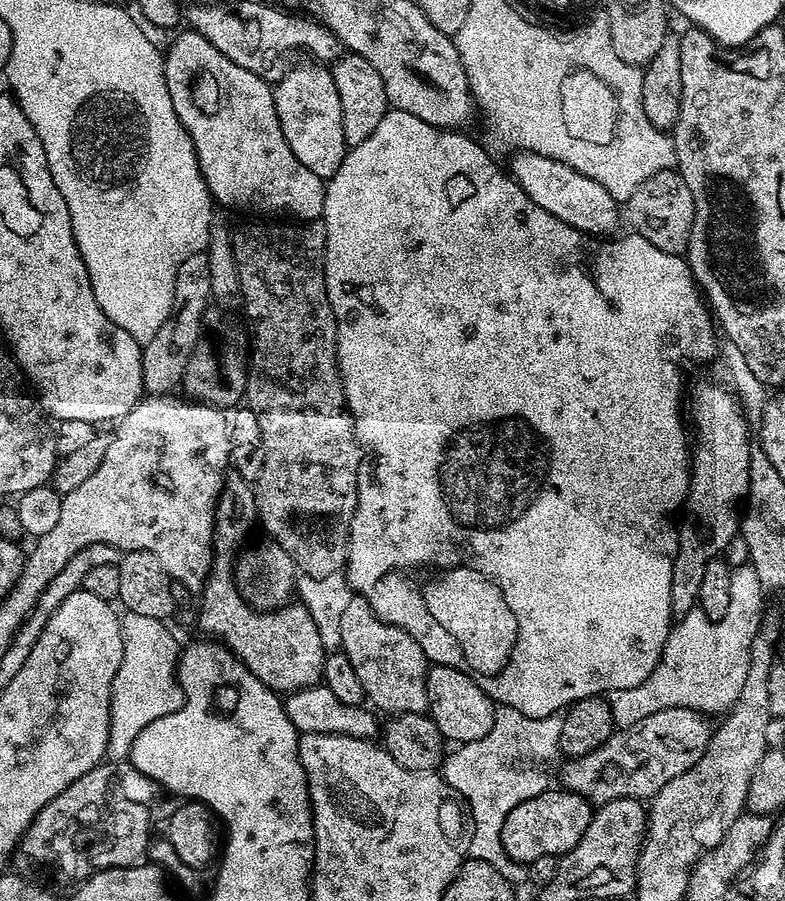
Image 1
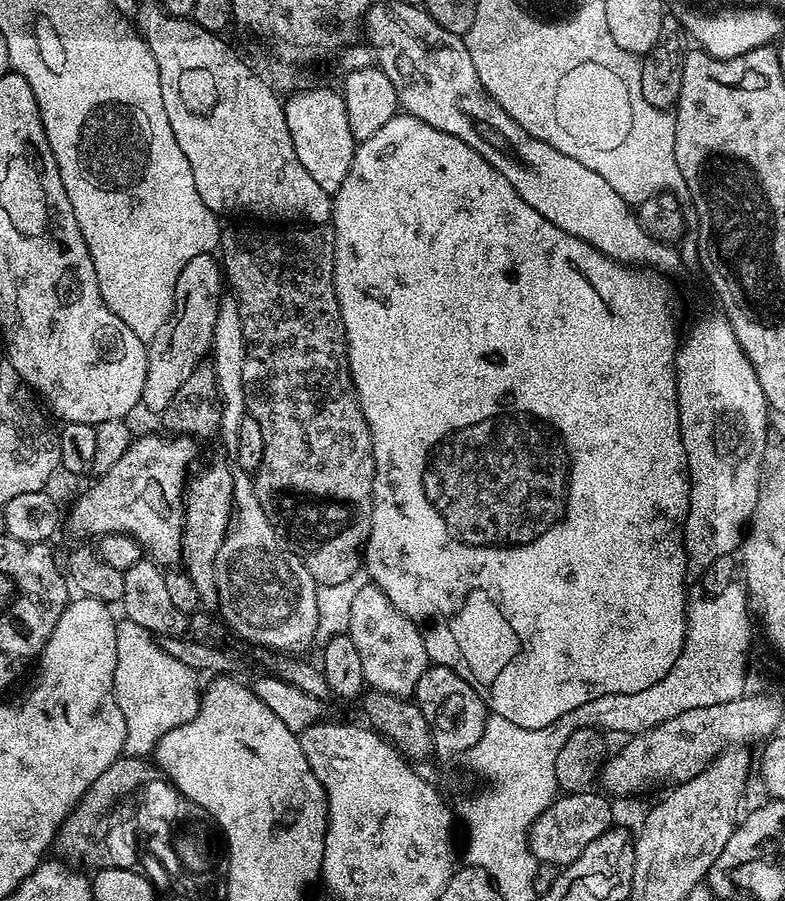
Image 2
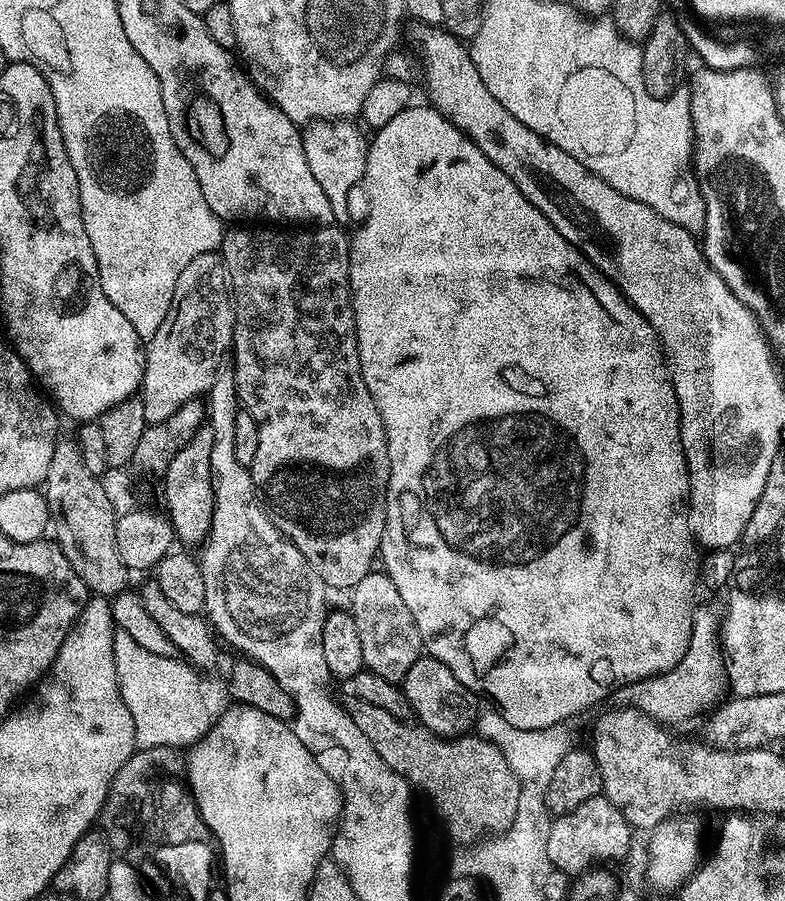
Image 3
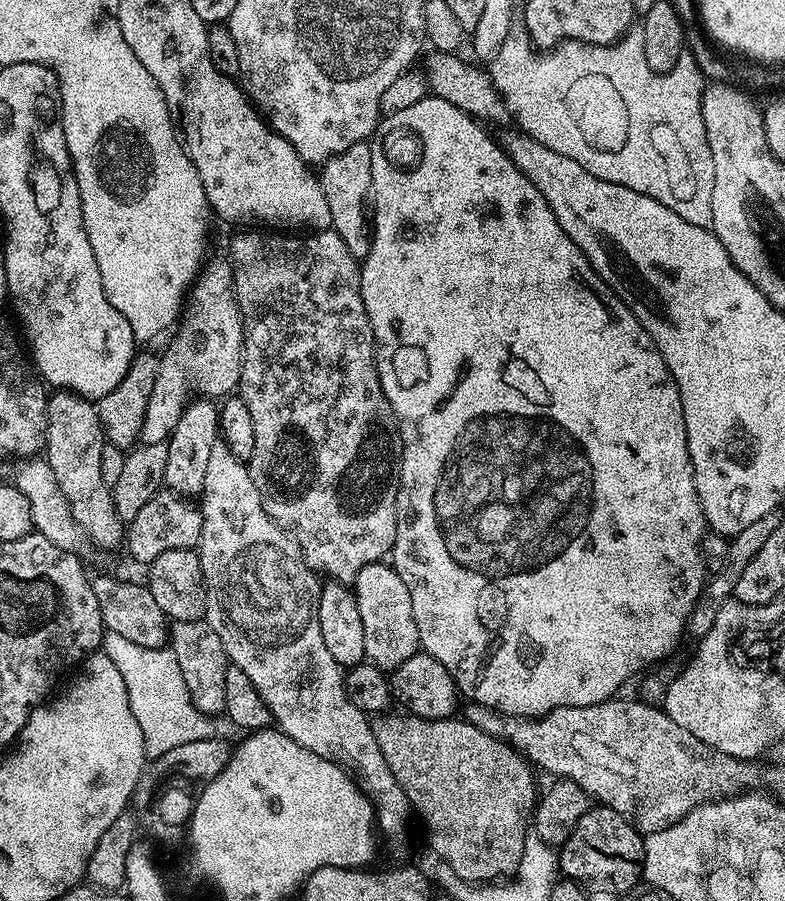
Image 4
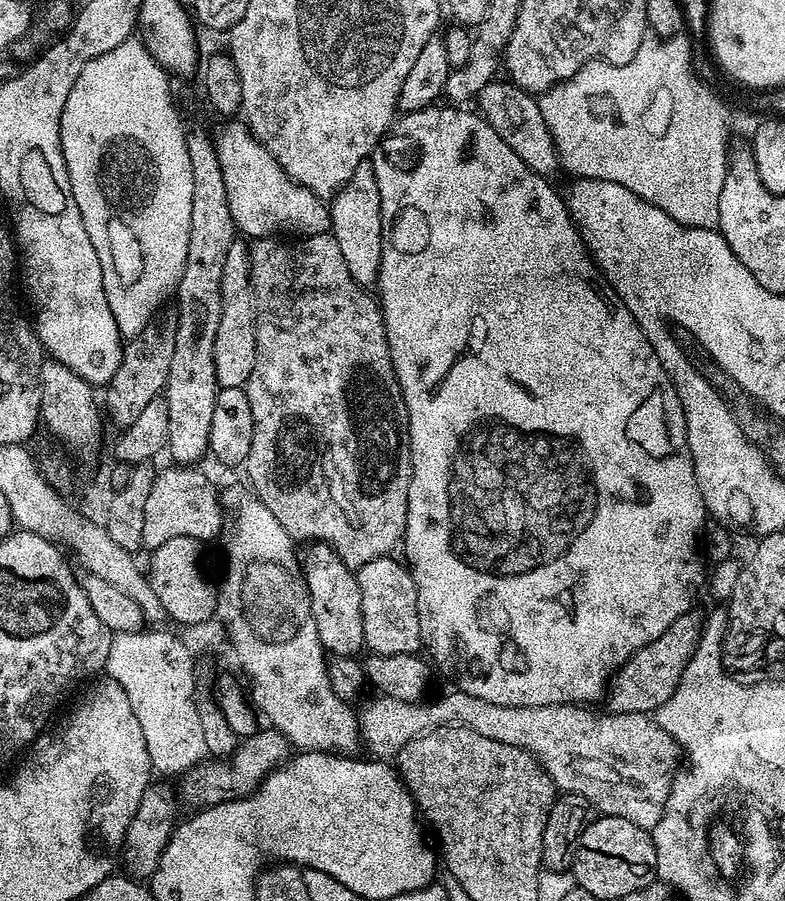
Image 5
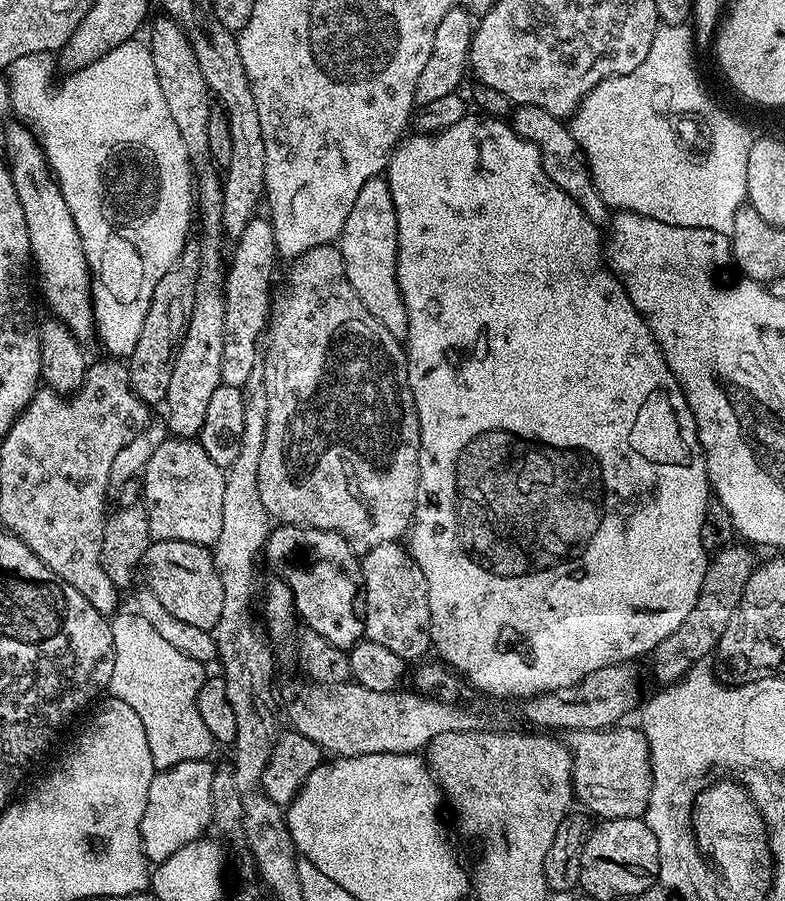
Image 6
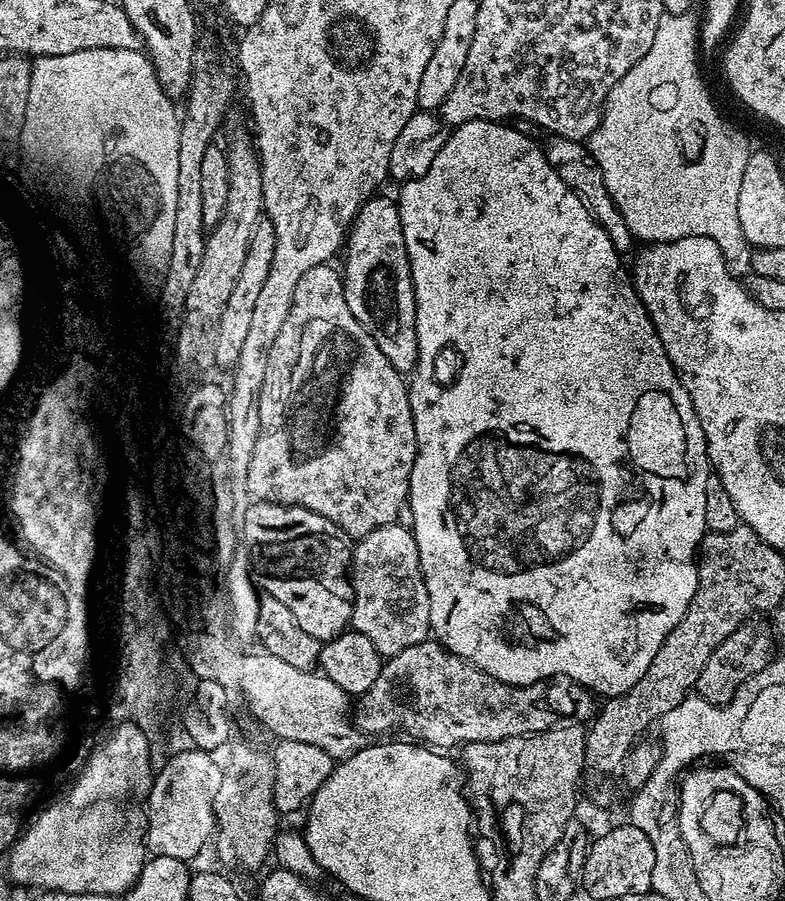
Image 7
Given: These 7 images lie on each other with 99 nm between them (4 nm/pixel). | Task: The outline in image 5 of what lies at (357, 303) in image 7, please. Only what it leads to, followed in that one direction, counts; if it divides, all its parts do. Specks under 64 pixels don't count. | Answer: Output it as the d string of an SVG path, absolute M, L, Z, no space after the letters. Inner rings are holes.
M371 159L362 161L358 170L354 170L354 174L340 192L331 199L330 211L332 214L330 235L336 239L339 248L342 249L342 259L346 261L346 270L350 270L350 278L354 278L354 282L362 286L375 285L382 262L382 194L378 194L378 178L374 178Z

